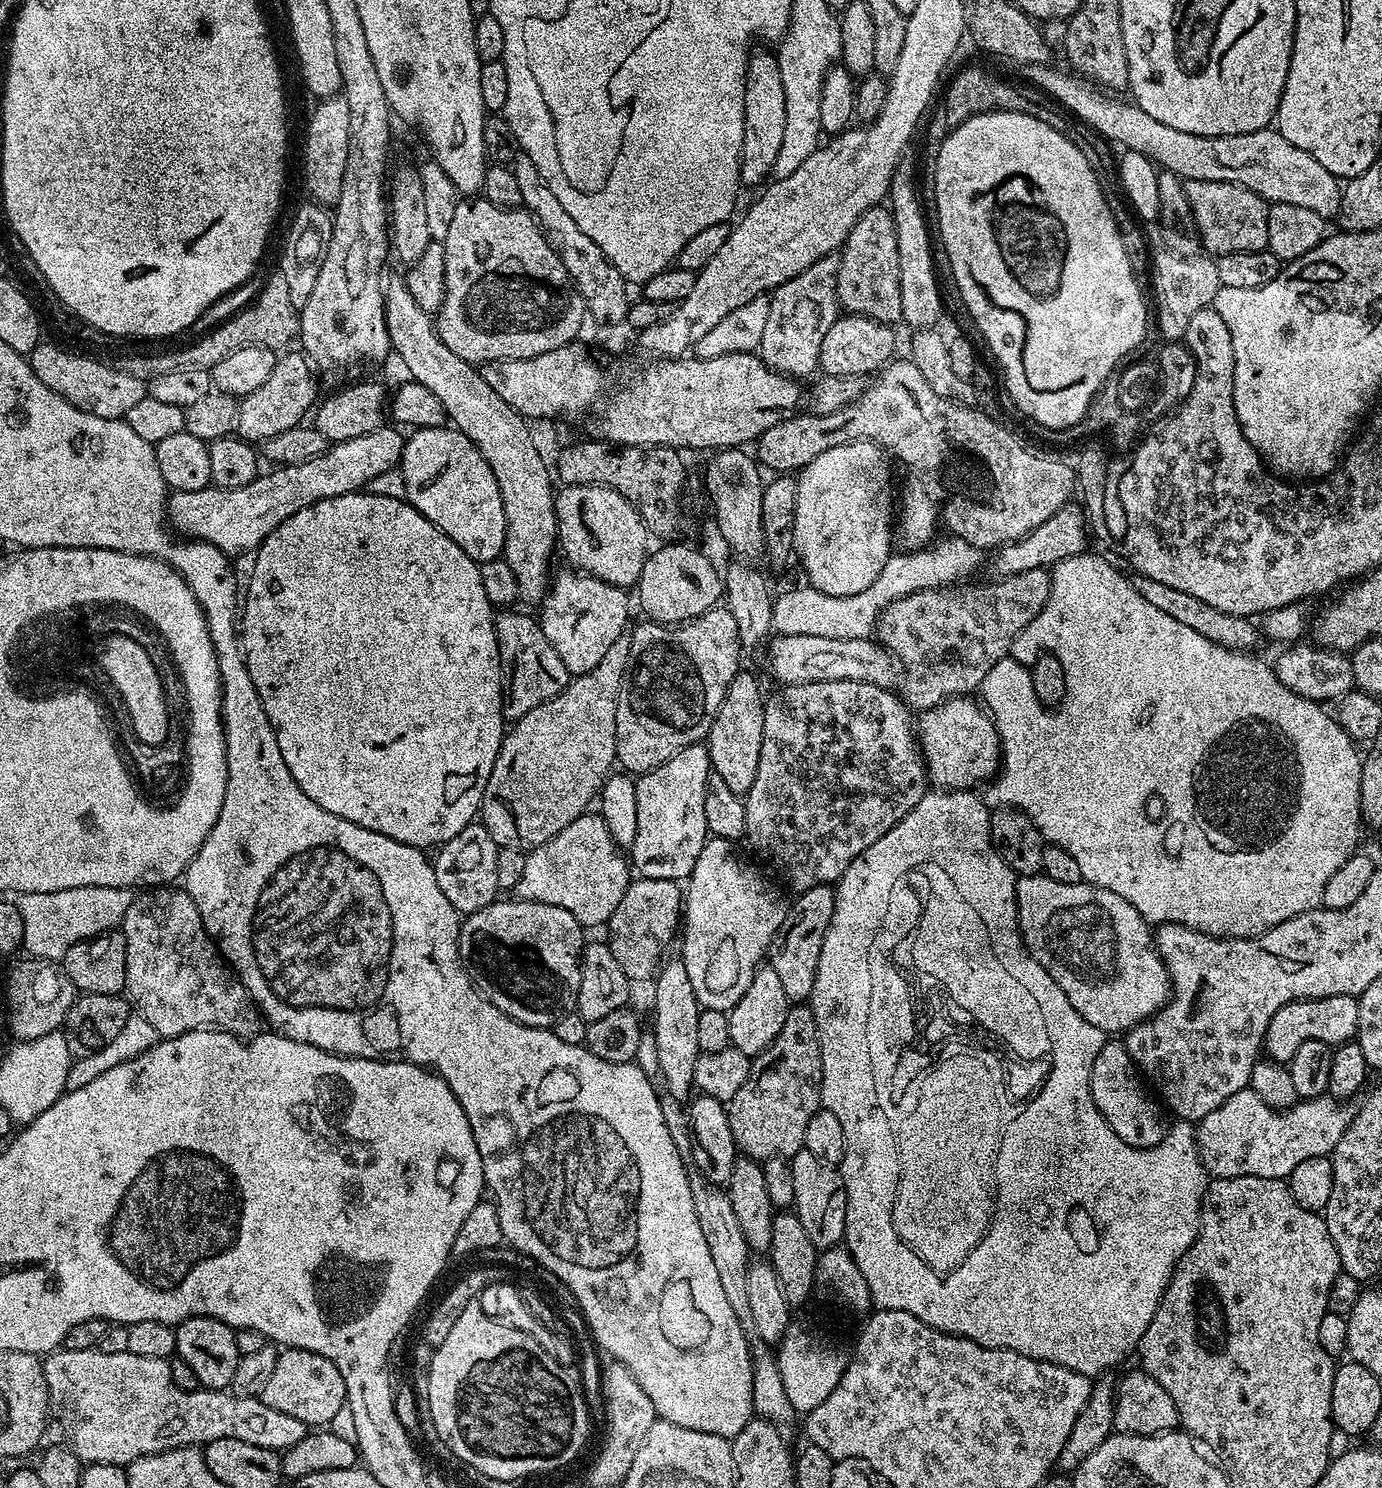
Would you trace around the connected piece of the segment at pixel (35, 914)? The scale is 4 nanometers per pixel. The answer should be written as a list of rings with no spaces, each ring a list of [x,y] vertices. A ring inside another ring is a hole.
[[[78,886],[46,894],[23,893],[18,900],[22,914],[23,951],[38,960],[63,961],[66,950],[70,950],[74,942],[119,929],[124,923],[126,910],[130,910],[133,895],[133,889],[114,886]]]

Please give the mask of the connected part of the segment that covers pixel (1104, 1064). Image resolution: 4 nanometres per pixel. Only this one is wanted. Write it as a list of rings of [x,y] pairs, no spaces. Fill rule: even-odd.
[[[1109,1039],[1102,1046],[1098,1058],[1094,1058],[1094,1066],[1090,1070],[1090,1094],[1102,1118],[1110,1122],[1110,1130],[1130,1146],[1153,1148],[1168,1133],[1169,1125],[1164,1124],[1166,1112],[1161,1101],[1150,1091],[1134,1058],[1130,1058],[1126,1046],[1119,1039]]]

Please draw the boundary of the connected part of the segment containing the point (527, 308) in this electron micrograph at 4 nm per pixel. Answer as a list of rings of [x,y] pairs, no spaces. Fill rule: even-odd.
[[[464,198],[459,201],[451,219],[450,230],[447,231],[446,238],[442,241],[446,250],[446,294],[442,298],[440,311],[435,313],[434,323],[436,332],[466,362],[477,366],[484,364],[487,360],[505,360],[506,358],[534,358],[538,354],[546,354],[550,350],[558,350],[562,346],[573,343],[580,332],[580,327],[586,321],[586,309],[584,299],[578,294],[578,290],[572,284],[572,279],[568,277],[566,266],[562,266],[562,258],[550,246],[550,242],[544,236],[544,229],[540,227],[540,221],[532,217],[531,212],[523,207],[499,208],[494,206],[489,200],[483,198]]]

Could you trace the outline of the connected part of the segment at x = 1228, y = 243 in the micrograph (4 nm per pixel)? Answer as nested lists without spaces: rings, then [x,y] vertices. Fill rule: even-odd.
[[[1189,180],[1184,189],[1205,253],[1218,257],[1238,250],[1262,252],[1267,249],[1269,205],[1258,194],[1230,182],[1205,180]]]

